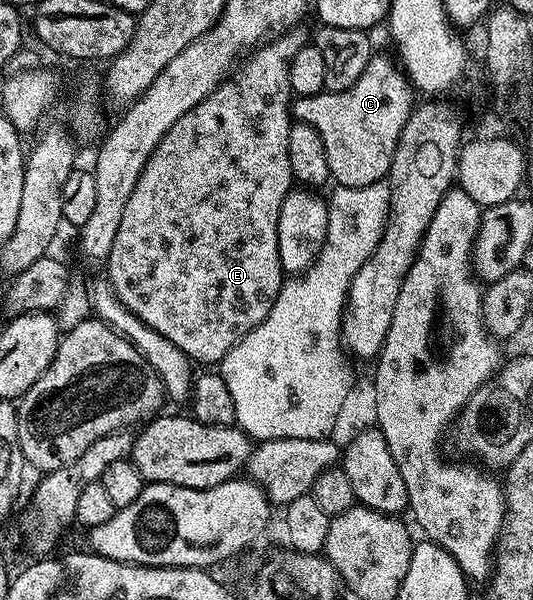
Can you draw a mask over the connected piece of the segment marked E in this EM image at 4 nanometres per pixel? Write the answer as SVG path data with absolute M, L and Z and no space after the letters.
M295 25L275 34L269 41L255 47L235 66L216 90L208 93L208 97L204 97L200 105L188 109L188 113L184 113L184 117L180 117L180 121L176 121L176 125L172 125L172 129L164 133L160 145L156 145L150 160L144 165L136 181L136 189L132 197L128 197L128 205L124 205L124 217L120 217L120 229L116 229L116 241L112 241L112 249L104 261L105 278L112 285L116 297L120 297L120 301L124 301L124 305L132 309L132 313L136 313L140 321L144 321L144 325L168 337L168 341L172 341L172 345L179 347L195 364L221 364L222 358L249 331L256 329L256 325L260 325L264 317L268 317L282 288L284 272L280 265L280 249L276 245L276 221L280 217L280 205L284 205L284 197L294 183L294 174L288 165L288 133L292 122L292 92L288 81L288 69L292 57L296 57L296 53L300 53L300 49L307 46L307 43L308 31L306 35L302 25Z

